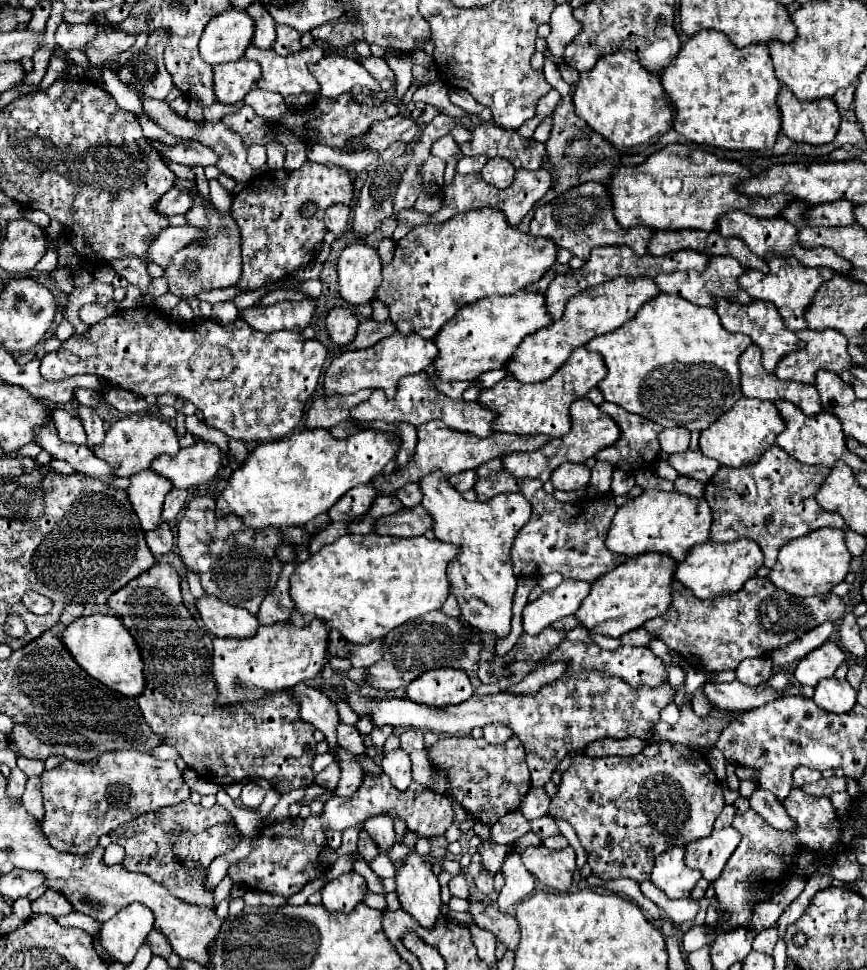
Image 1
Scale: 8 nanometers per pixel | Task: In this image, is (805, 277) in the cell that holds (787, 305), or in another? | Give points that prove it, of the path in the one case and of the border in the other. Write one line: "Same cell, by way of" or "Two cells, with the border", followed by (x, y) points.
Same cell, by way of (797, 292)

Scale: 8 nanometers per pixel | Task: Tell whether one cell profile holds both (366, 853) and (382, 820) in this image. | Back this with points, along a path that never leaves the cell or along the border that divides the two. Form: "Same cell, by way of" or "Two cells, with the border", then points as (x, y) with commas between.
Two cells, with the border (363, 828), (365, 830), (365, 833), (370, 834), (372, 840), (376, 842), (381, 853)

